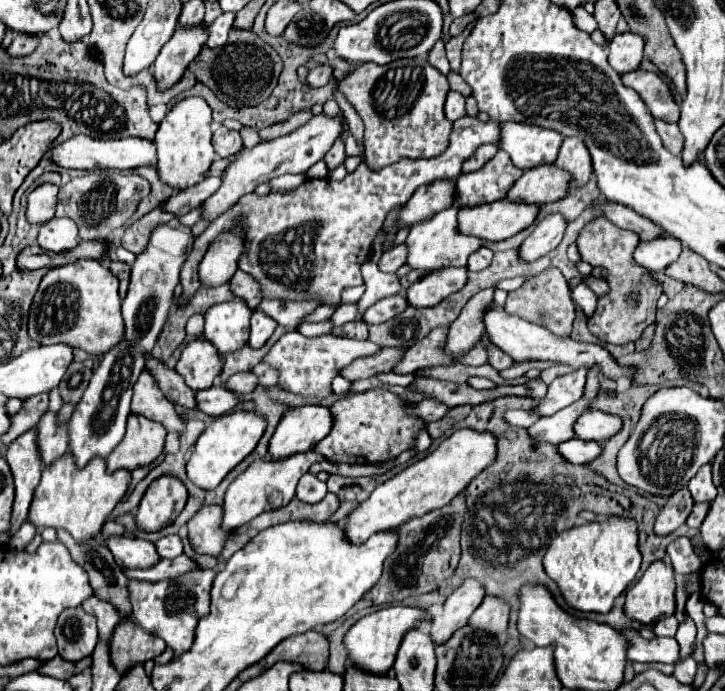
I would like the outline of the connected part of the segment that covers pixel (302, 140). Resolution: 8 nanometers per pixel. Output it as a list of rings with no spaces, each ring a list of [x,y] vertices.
[[[320,112],[320,114],[312,116],[310,122],[306,122],[304,126],[300,126],[298,130],[294,130],[294,132],[282,136],[282,138],[262,142],[256,148],[246,148],[224,170],[224,182],[222,182],[220,190],[216,194],[212,194],[212,198],[208,198],[202,204],[202,218],[208,218],[208,220],[218,218],[222,212],[226,212],[230,206],[234,206],[240,196],[254,192],[256,186],[260,186],[264,182],[270,182],[276,176],[304,174],[310,166],[314,166],[318,160],[322,160],[326,156],[326,152],[332,148],[332,144],[340,138],[342,124],[344,124],[342,116],[328,116],[328,114]]]

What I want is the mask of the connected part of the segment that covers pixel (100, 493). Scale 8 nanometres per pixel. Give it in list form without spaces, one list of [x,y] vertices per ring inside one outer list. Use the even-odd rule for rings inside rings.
[[[64,454],[54,464],[46,466],[42,472],[42,480],[34,492],[34,500],[28,512],[28,522],[42,530],[46,526],[62,528],[72,534],[76,542],[88,542],[96,538],[108,520],[110,512],[124,498],[126,488],[130,484],[130,472],[118,470],[116,474],[106,472],[106,462],[102,458],[94,458],[84,470],[76,470],[70,454]]]

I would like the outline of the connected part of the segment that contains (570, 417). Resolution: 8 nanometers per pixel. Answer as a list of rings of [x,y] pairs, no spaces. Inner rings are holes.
[[[588,374],[588,382],[586,382],[586,390],[584,396],[580,400],[576,400],[574,404],[566,406],[564,410],[558,410],[554,416],[544,416],[540,418],[534,426],[528,428],[528,432],[532,434],[534,440],[538,442],[566,442],[568,438],[574,438],[574,424],[576,420],[588,412],[588,404],[592,400],[596,400],[600,392],[600,380],[598,374]]]

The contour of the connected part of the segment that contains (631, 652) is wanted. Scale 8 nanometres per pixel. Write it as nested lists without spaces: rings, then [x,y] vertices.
[[[624,628],[624,630],[620,630],[620,634],[628,642],[626,658],[630,662],[666,662],[666,664],[672,664],[672,662],[676,662],[676,656],[680,652],[676,638],[646,640],[634,628]]]

